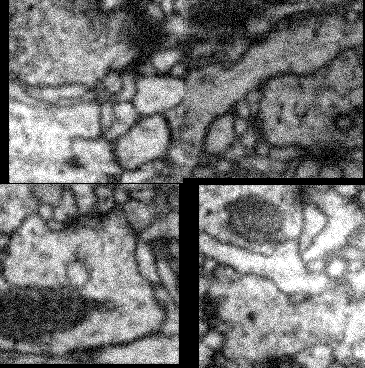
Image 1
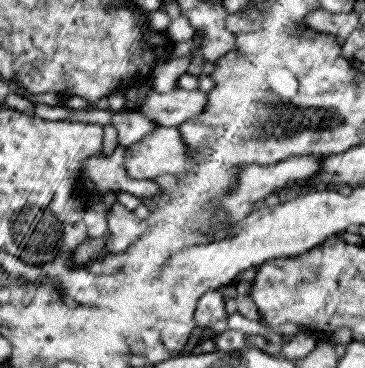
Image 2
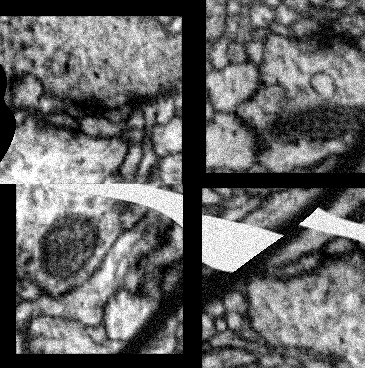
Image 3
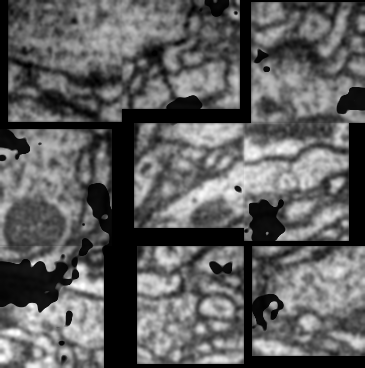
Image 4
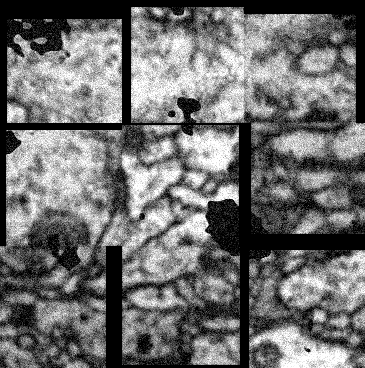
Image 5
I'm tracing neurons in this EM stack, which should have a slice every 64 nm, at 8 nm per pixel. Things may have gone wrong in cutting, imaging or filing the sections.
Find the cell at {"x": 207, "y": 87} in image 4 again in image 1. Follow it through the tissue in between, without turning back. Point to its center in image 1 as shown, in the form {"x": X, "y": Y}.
{"x": 155, "y": 95}

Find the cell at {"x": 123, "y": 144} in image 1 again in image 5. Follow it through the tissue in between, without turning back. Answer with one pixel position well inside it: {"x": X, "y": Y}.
{"x": 218, "y": 152}

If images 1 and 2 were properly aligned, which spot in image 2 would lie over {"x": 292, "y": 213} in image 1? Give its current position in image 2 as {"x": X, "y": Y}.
{"x": 71, "y": 221}

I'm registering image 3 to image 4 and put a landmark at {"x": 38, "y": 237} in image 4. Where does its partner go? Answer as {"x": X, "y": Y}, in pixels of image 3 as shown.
{"x": 73, "y": 259}

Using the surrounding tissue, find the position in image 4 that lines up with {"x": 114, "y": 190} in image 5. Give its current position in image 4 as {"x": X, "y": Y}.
{"x": 89, "y": 178}

